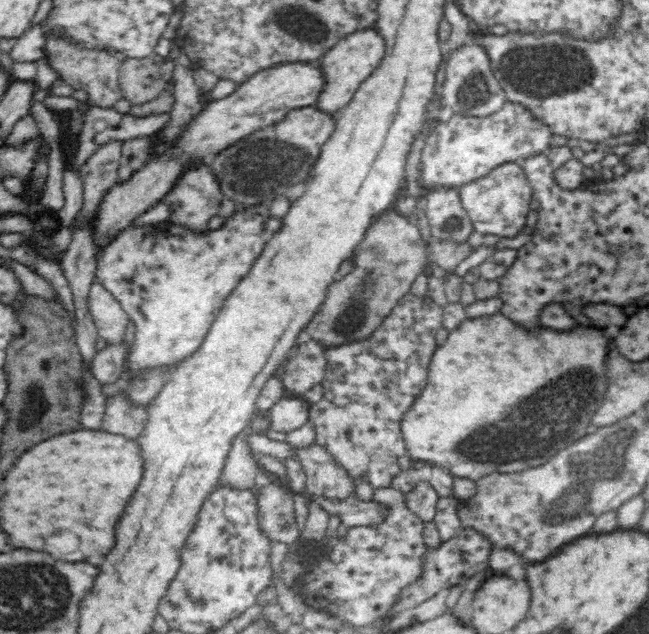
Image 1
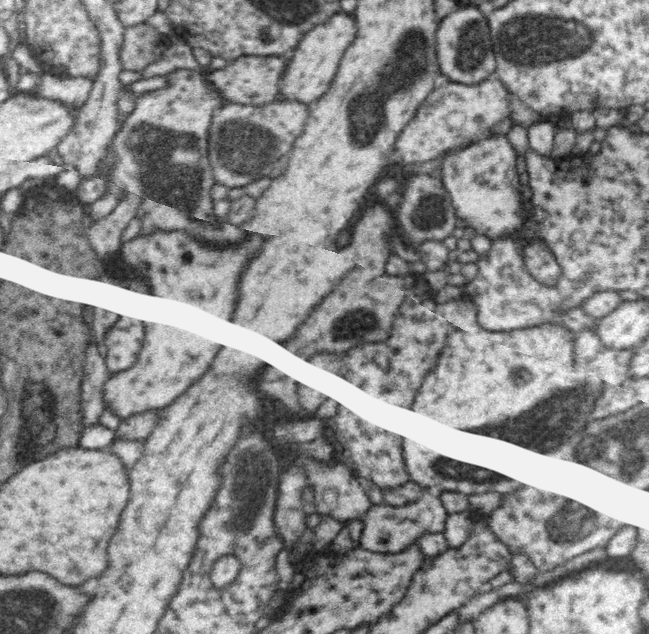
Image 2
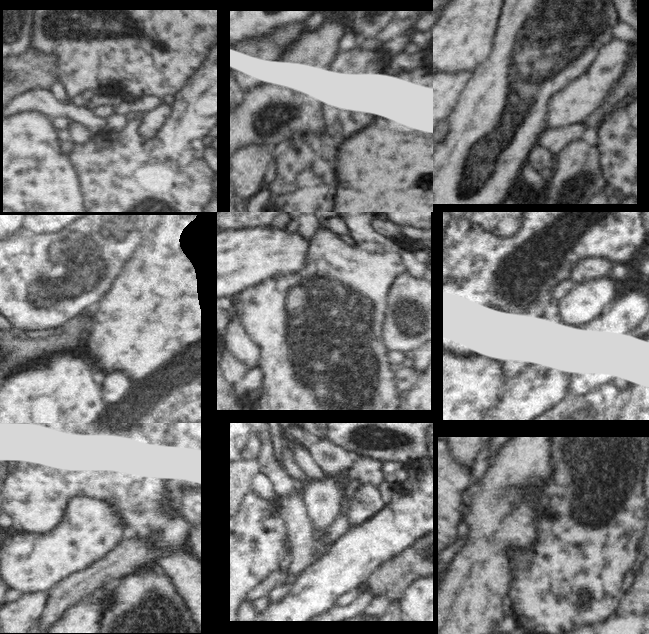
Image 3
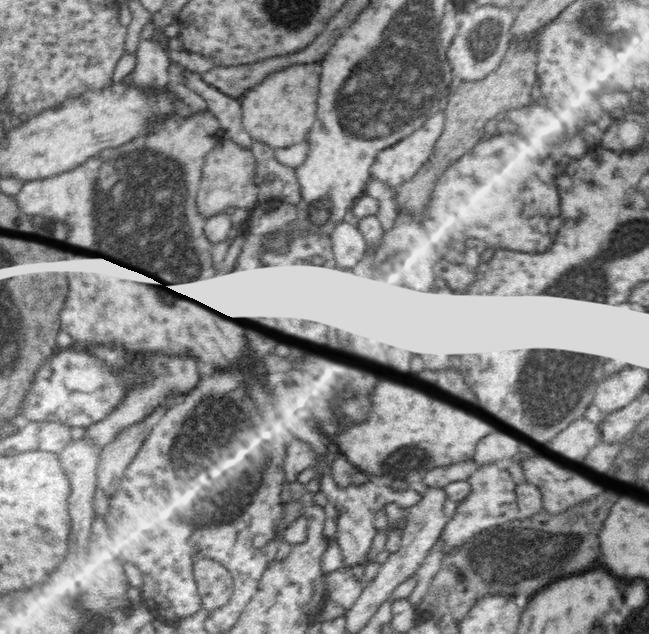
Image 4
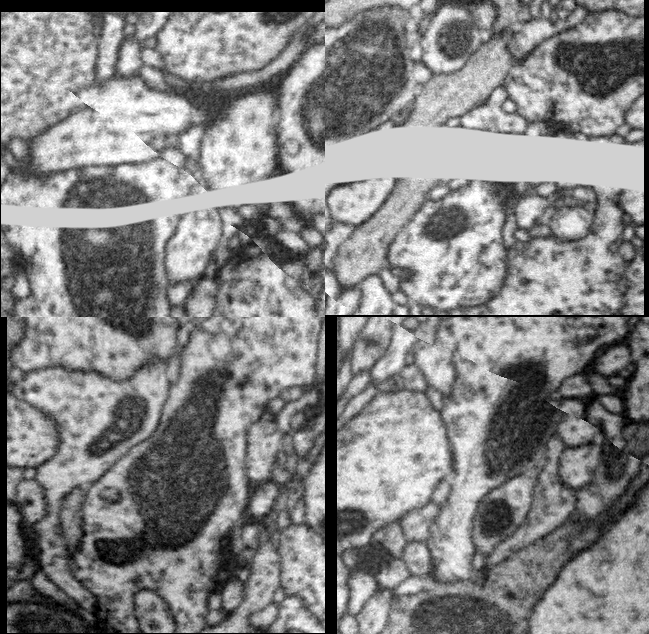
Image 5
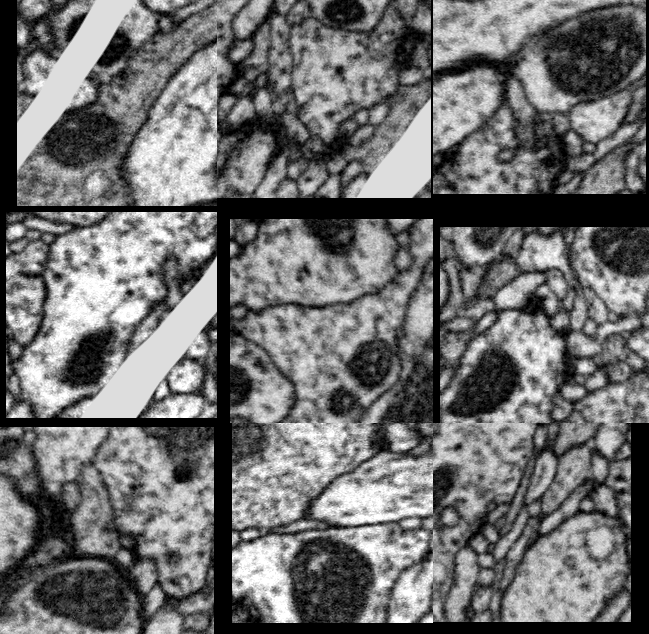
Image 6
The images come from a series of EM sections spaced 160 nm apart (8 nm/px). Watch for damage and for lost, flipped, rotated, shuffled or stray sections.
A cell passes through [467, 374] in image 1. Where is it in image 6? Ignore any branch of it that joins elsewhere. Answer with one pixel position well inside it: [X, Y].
[563, 582]

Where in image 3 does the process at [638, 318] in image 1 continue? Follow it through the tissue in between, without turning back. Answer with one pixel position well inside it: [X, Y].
[588, 301]

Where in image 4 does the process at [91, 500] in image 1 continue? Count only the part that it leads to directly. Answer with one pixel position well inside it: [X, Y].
[4, 525]

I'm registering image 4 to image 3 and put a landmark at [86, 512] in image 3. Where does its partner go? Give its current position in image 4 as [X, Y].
[158, 334]

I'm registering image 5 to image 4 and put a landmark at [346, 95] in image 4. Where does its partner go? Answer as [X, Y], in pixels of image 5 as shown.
[316, 111]

